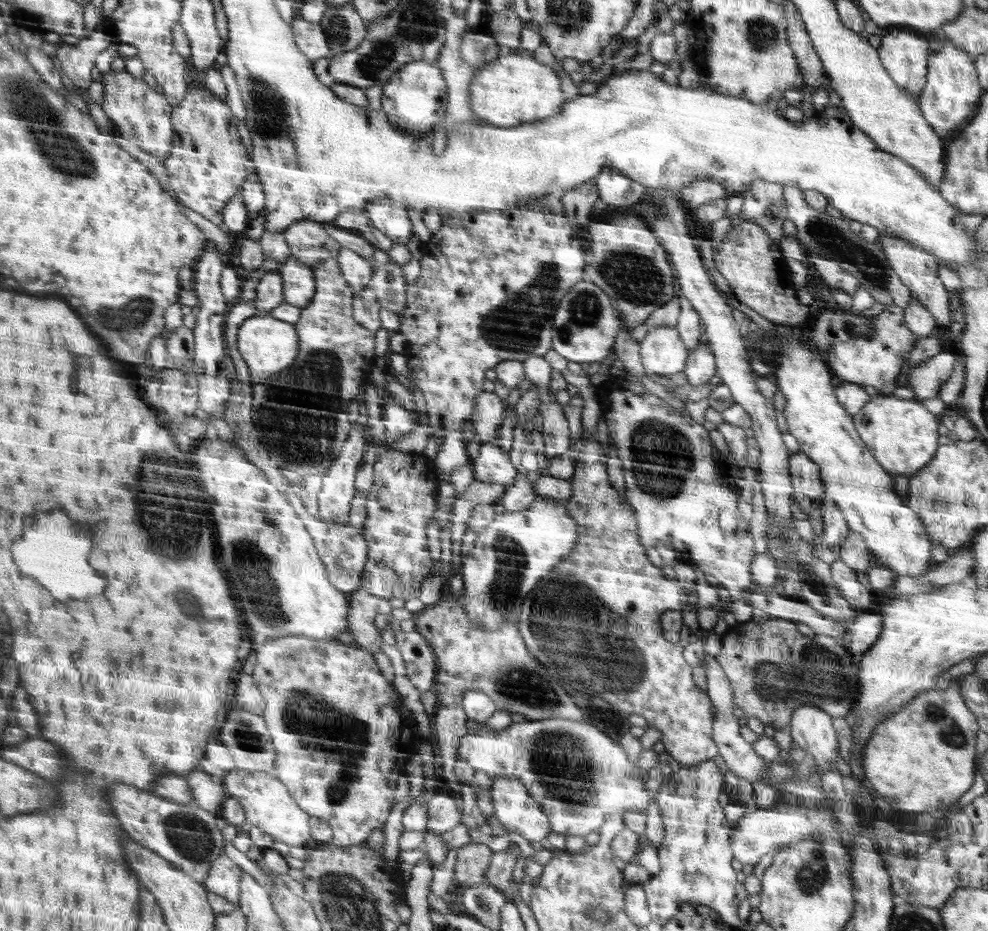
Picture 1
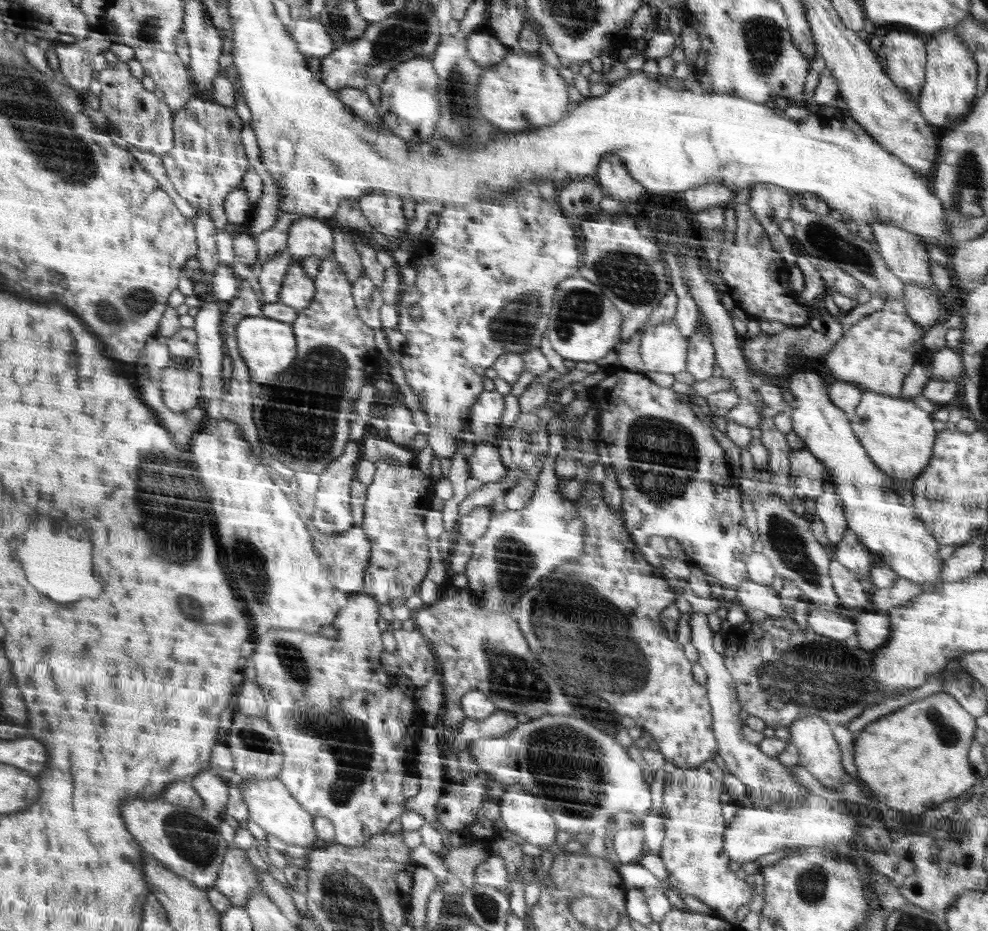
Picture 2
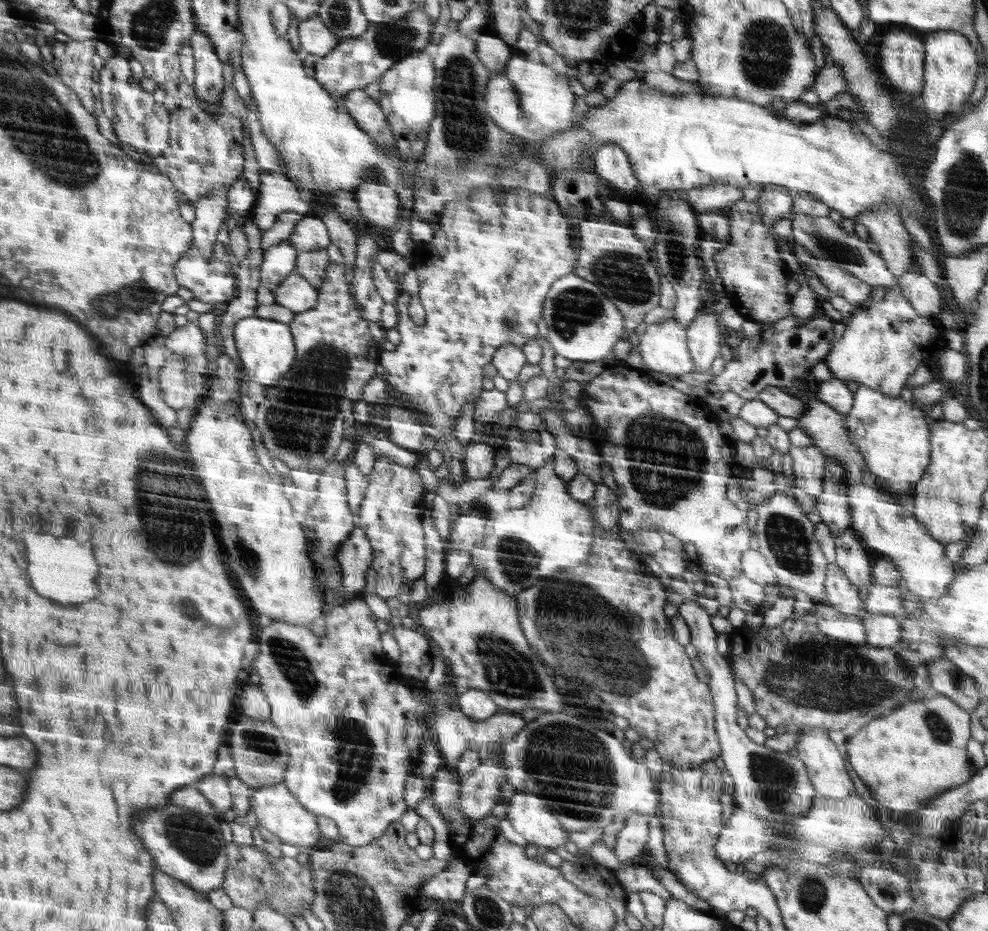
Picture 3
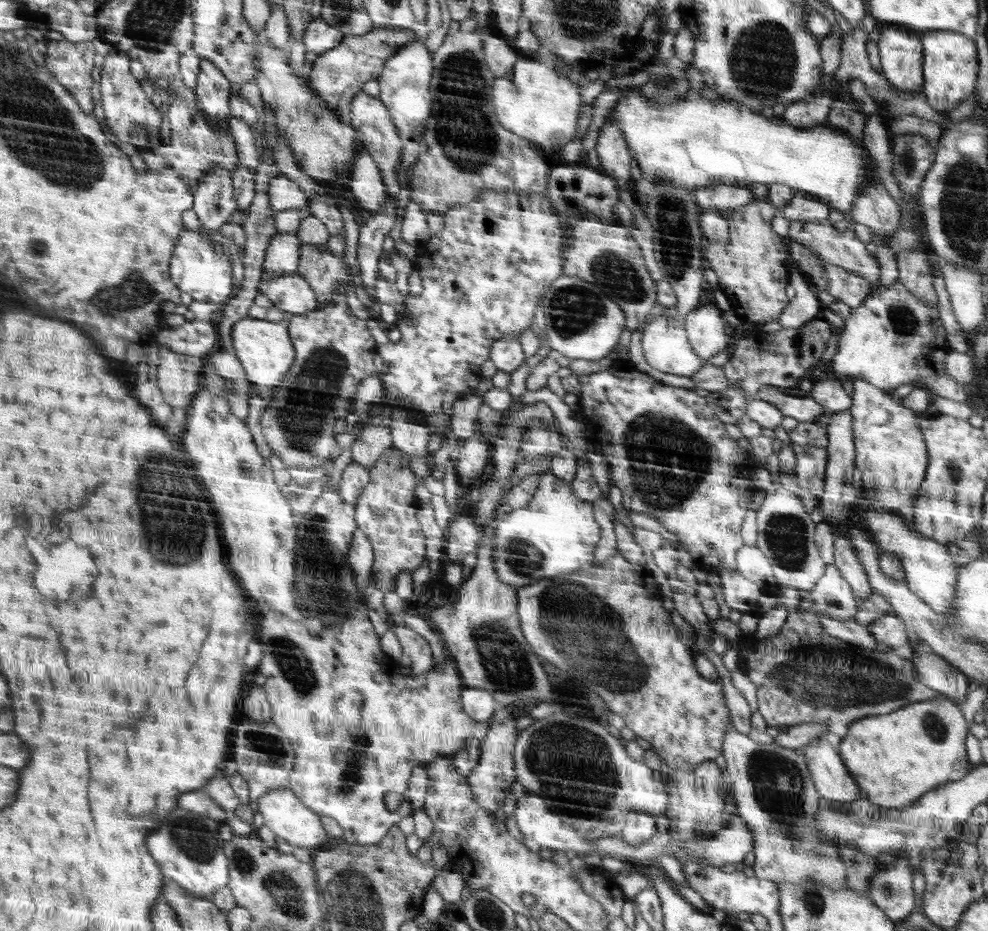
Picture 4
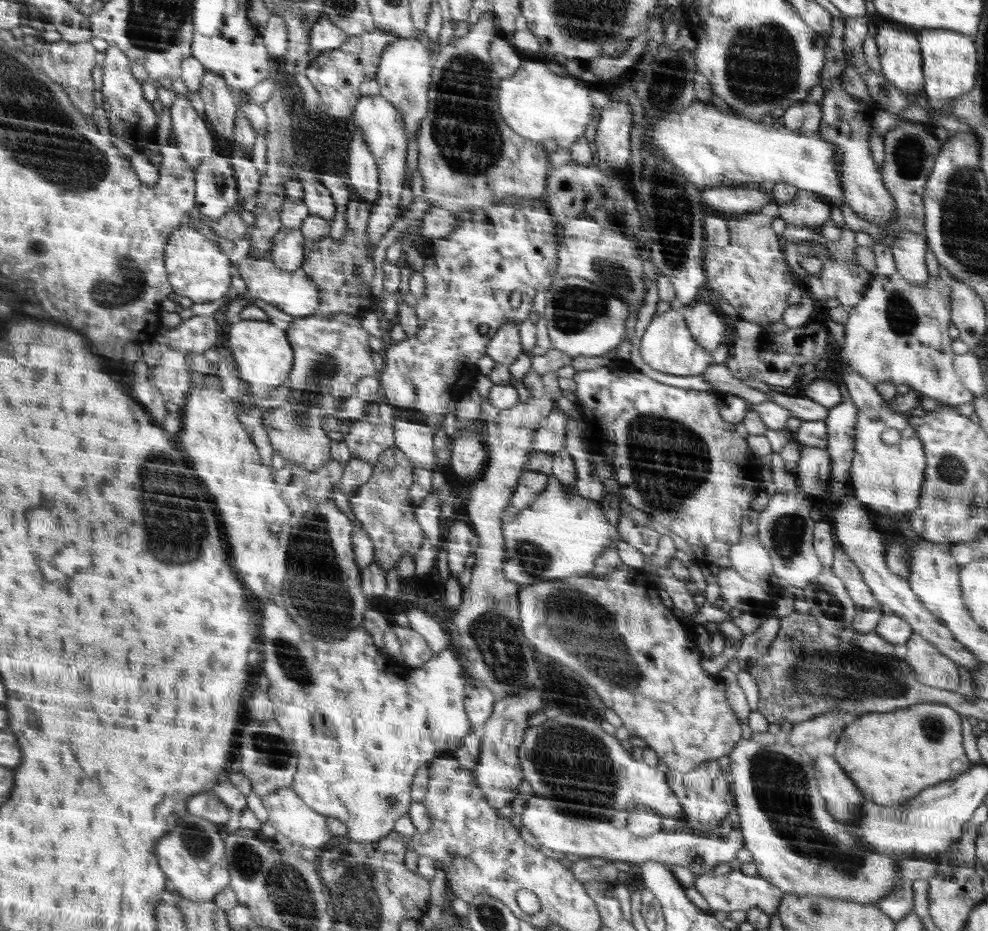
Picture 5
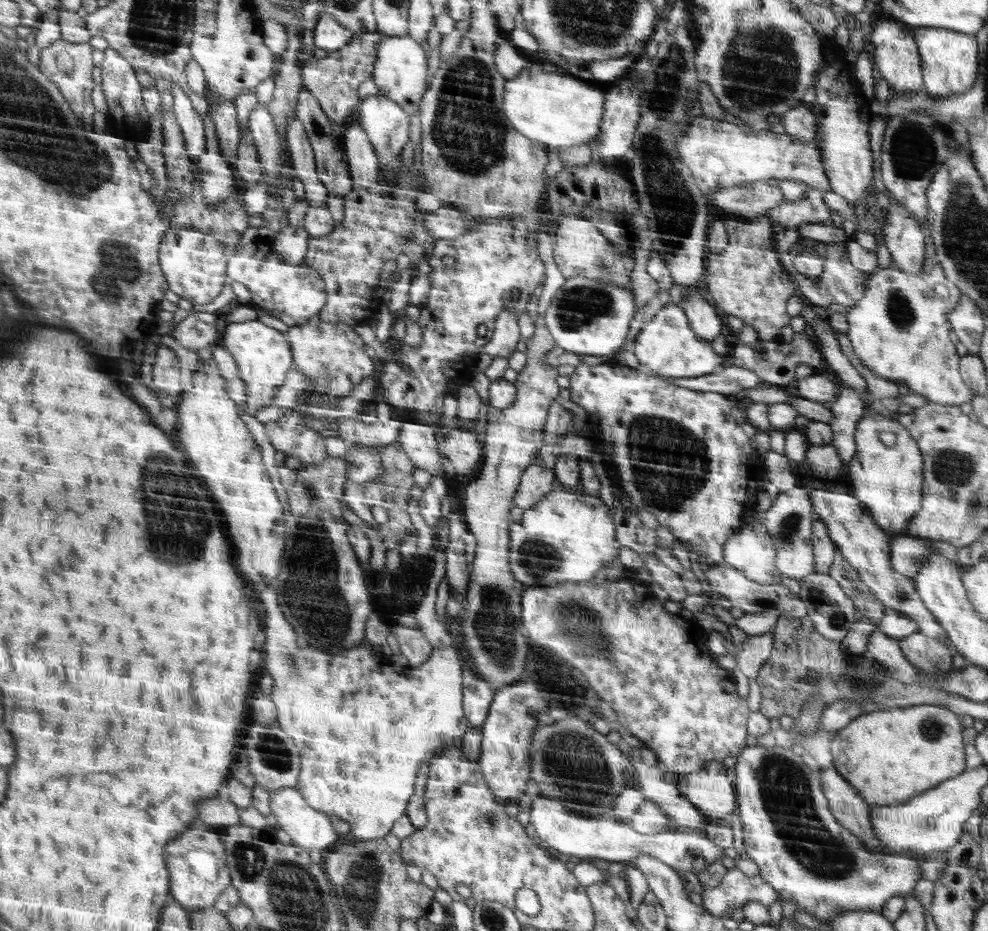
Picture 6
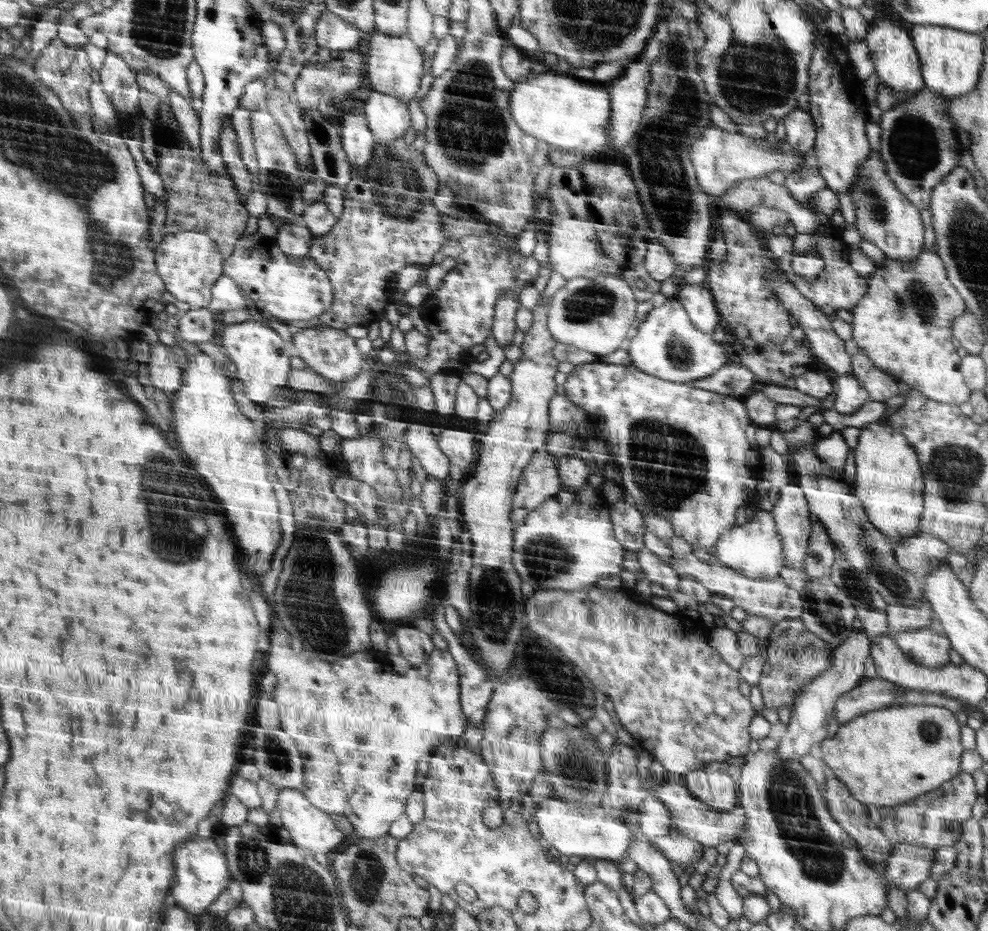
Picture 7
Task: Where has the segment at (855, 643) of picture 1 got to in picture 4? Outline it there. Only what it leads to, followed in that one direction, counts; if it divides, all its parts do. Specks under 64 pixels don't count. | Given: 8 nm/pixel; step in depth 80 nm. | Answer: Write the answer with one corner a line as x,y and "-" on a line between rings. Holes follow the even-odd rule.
889,613
868,625
874,640
883,648
896,648
908,644
909,628
894,613

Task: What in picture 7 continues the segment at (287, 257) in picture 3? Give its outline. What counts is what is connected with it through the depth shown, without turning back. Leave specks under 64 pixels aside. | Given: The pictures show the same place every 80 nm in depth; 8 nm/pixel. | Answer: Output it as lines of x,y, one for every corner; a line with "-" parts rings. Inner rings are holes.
291,222
277,229
276,241
286,256
306,257
314,243
314,235
304,223

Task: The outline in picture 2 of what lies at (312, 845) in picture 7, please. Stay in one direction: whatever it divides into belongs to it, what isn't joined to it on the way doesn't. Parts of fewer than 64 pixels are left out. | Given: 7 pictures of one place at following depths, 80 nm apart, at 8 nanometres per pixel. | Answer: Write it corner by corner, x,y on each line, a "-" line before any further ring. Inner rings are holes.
234,777
230,781
237,780
251,820
254,820
267,834
277,836
284,843
302,846
309,850
317,835
316,829
312,828
312,813
302,808
301,803
280,779
252,780

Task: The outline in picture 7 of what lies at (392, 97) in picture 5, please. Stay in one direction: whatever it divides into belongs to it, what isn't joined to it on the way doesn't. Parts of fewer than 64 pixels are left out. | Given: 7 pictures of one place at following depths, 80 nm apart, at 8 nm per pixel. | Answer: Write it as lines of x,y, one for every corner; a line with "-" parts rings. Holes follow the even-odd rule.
378,31
364,36
364,40
366,68
368,68
365,82
369,82
374,91
395,96
408,105
408,102
415,98
414,94
420,86
420,78
422,78
422,72
425,69
422,50
418,48
417,44
414,44
414,41
410,40
407,34
392,36

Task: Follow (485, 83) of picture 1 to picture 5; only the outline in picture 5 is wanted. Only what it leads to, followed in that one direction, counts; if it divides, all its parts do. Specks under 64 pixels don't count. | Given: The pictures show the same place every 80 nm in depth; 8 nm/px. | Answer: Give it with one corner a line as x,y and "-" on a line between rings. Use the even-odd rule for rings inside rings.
524,62
510,78
499,83
499,108
509,127
519,136
540,144
553,154
568,149
584,136
594,108
590,90
572,78
562,78
546,68
542,62
-
510,120
510,122
508,122

